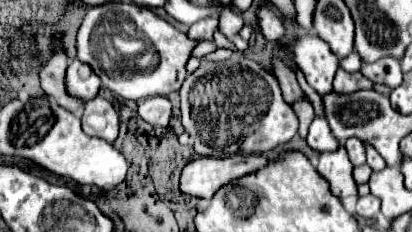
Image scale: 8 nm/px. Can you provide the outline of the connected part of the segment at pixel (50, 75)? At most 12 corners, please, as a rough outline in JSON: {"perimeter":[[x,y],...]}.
{"perimeter":[[55,47],[39,77],[49,99],[71,113],[83,101],[65,87],[67,55]]}

